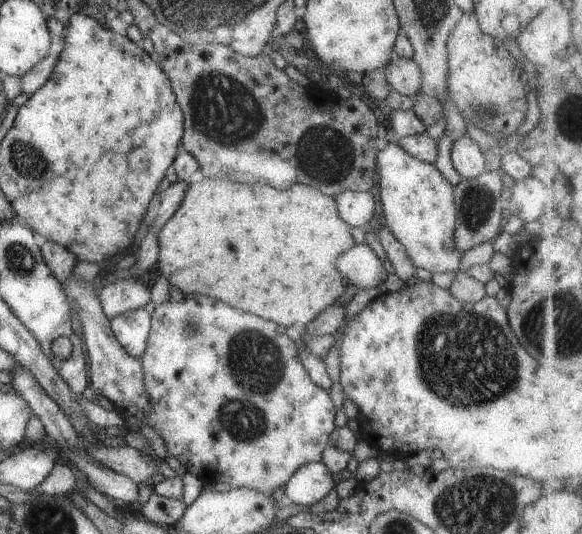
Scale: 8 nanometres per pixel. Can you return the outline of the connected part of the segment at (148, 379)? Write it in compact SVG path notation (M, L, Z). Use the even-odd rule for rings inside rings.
M170 286L170 297L156 306L151 314L151 331L146 349L140 359L144 375L144 387L150 401L150 411L142 417L143 426L152 427L164 440L170 456L175 457L187 472L198 476L204 483L222 482L231 488L246 487L272 495L278 487L286 486L294 471L311 462L321 462L330 435L335 431L336 410L330 395L314 384L302 366L295 343L295 334L274 321L267 321L250 313L240 313L212 297L182 293Z

